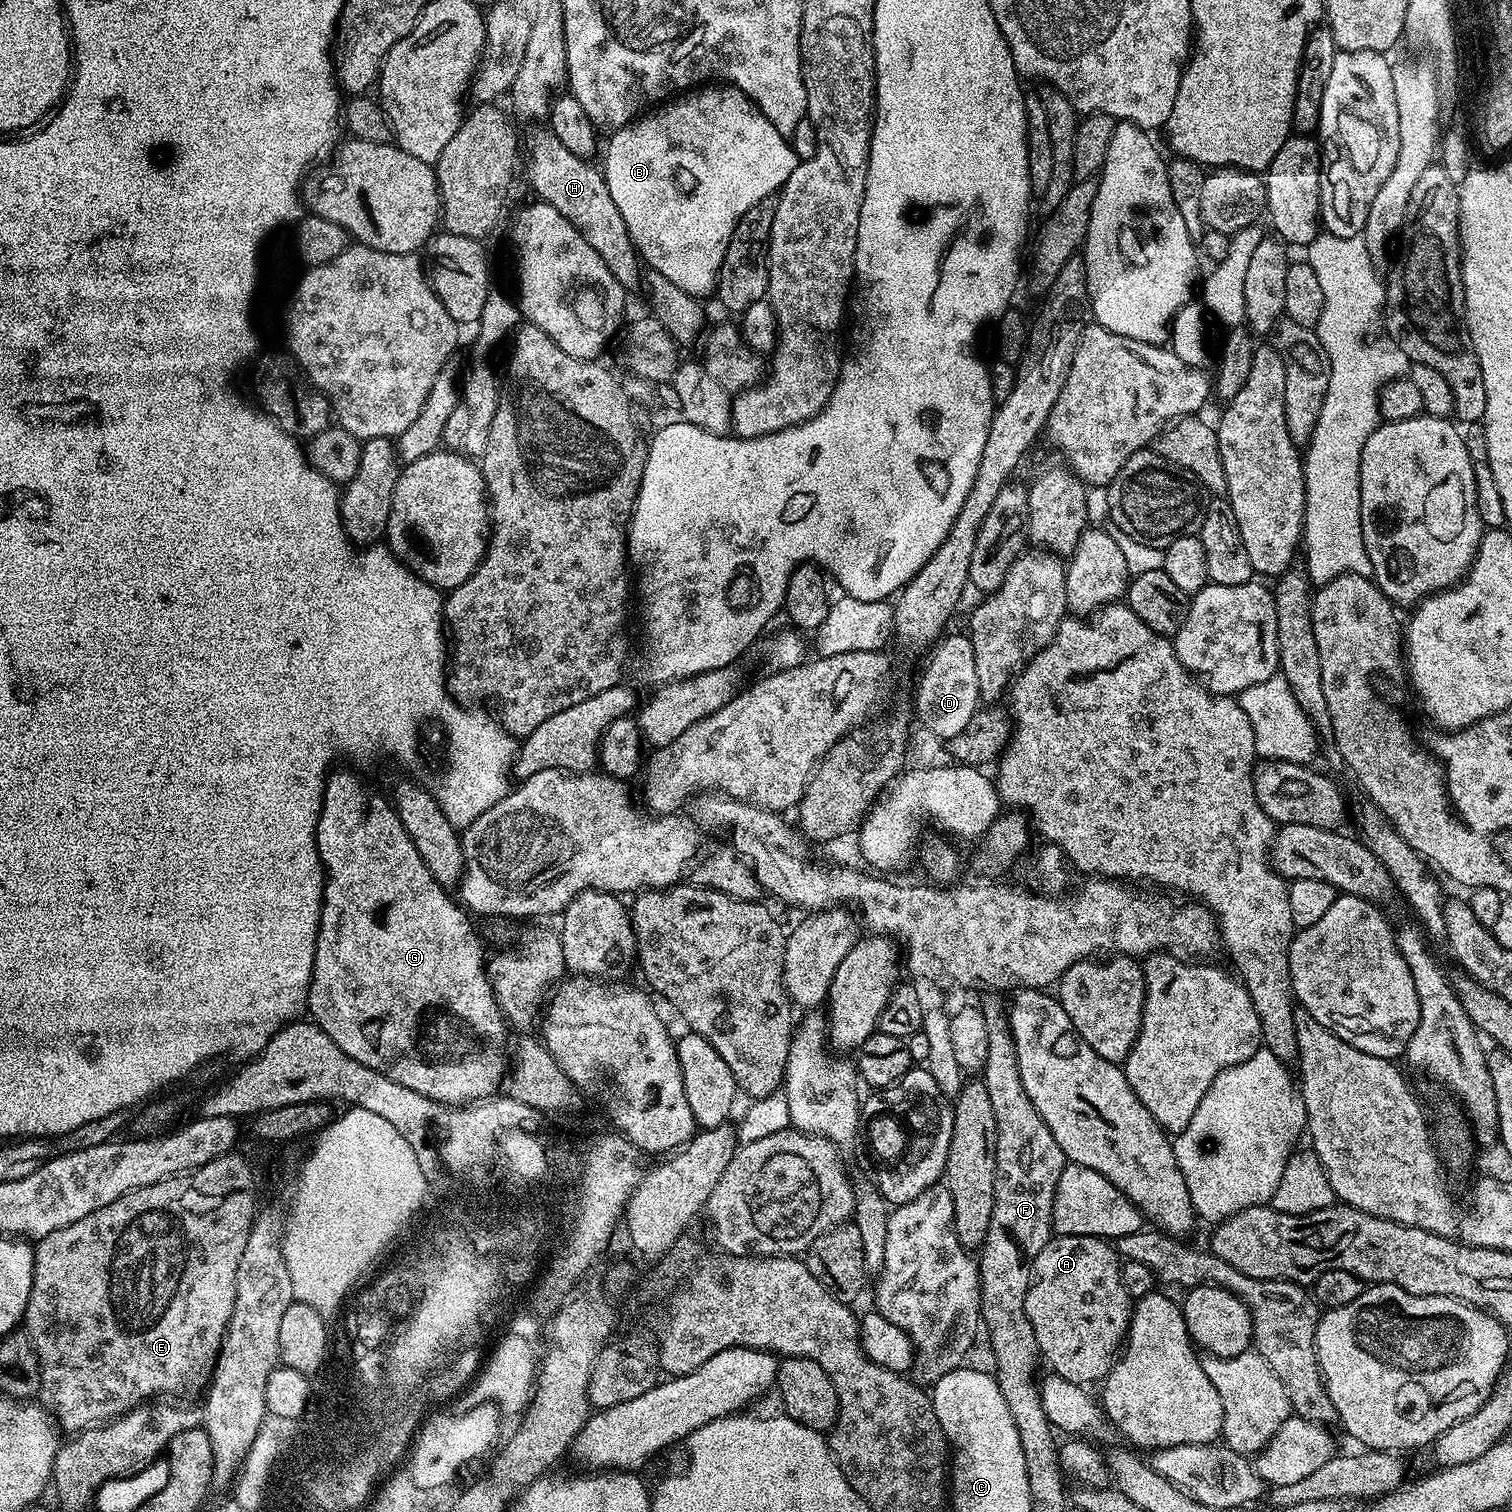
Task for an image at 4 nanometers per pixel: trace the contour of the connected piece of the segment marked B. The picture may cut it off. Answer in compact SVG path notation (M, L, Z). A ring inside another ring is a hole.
M700 86L695 90L685 91L651 110L631 120L628 124L623 124L621 128L615 129L608 140L608 149L604 152L604 164L602 171L606 186L610 186L610 198L614 198L614 206L618 206L618 214L622 214L622 222L626 222L626 230L630 234L632 244L640 253L640 259L651 271L662 274L662 278L670 278L678 290L686 290L686 294L697 298L704 298L704 295L711 293L715 289L716 282L720 278L720 267L724 261L726 250L730 246L730 238L734 234L734 226L762 198L767 196L776 196L783 189L784 184L790 178L790 174L797 166L797 158L792 149L789 137L778 134L745 92L739 92L737 88L731 86Z

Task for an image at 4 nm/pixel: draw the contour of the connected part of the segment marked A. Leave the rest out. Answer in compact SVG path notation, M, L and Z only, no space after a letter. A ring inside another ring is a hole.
M1053 1235L1046 1246L1042 1246L1042 1254L1038 1254L1038 1258L1034 1258L1032 1263L1032 1277L1030 1278L1030 1286L1026 1290L1026 1318L1030 1318L1030 1326L1034 1326L1034 1338L1040 1347L1040 1355L1043 1363L1048 1363L1055 1375L1066 1378L1066 1382L1074 1382L1075 1384L1083 1384L1092 1386L1092 1383L1103 1381L1109 1370L1118 1359L1118 1353L1121 1351L1122 1345L1125 1343L1128 1335L1128 1323L1132 1321L1132 1310L1134 1301L1128 1295L1126 1286L1122 1284L1122 1274L1120 1266L1122 1260L1118 1255L1115 1247L1109 1241L1102 1240L1098 1236L1057 1236Z

